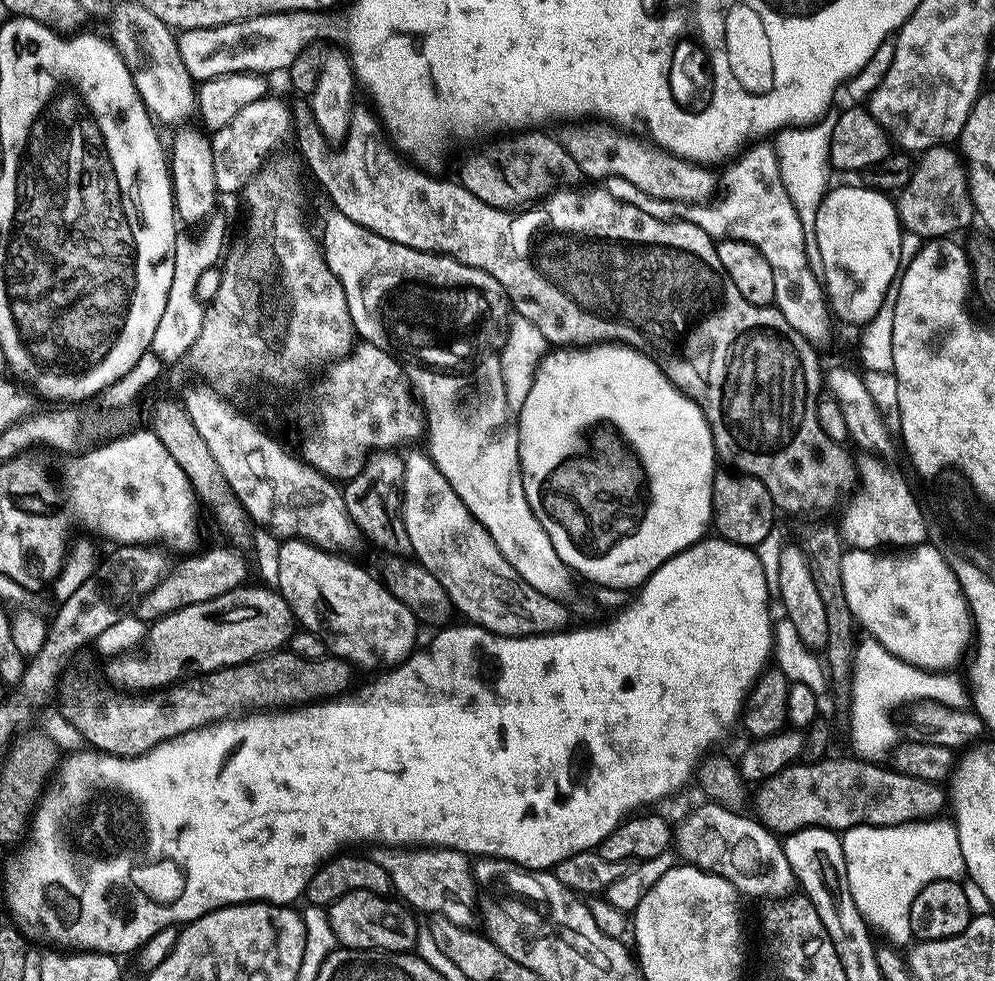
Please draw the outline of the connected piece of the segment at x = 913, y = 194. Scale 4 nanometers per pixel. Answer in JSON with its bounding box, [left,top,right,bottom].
[895,146,974,238]

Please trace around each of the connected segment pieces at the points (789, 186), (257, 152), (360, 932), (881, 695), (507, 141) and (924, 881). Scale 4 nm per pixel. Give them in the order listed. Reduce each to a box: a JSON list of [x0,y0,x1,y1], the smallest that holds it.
[[774,111,837,233],[211,98,294,193],[326,890,417,952],[848,636,971,758],[459,130,582,210],[842,818,964,946]]

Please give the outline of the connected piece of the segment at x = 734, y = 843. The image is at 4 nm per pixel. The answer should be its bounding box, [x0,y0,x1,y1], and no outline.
[675,802,794,898]

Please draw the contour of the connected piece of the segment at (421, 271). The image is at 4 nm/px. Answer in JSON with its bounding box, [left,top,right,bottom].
[322,210,509,340]

